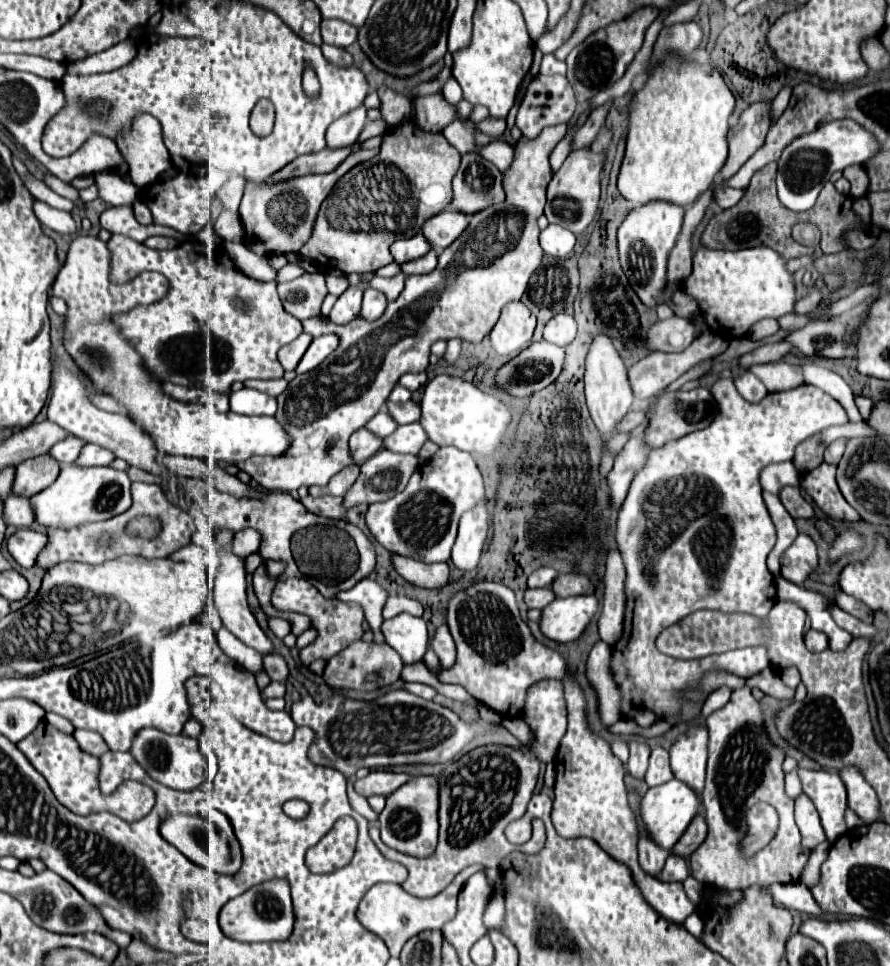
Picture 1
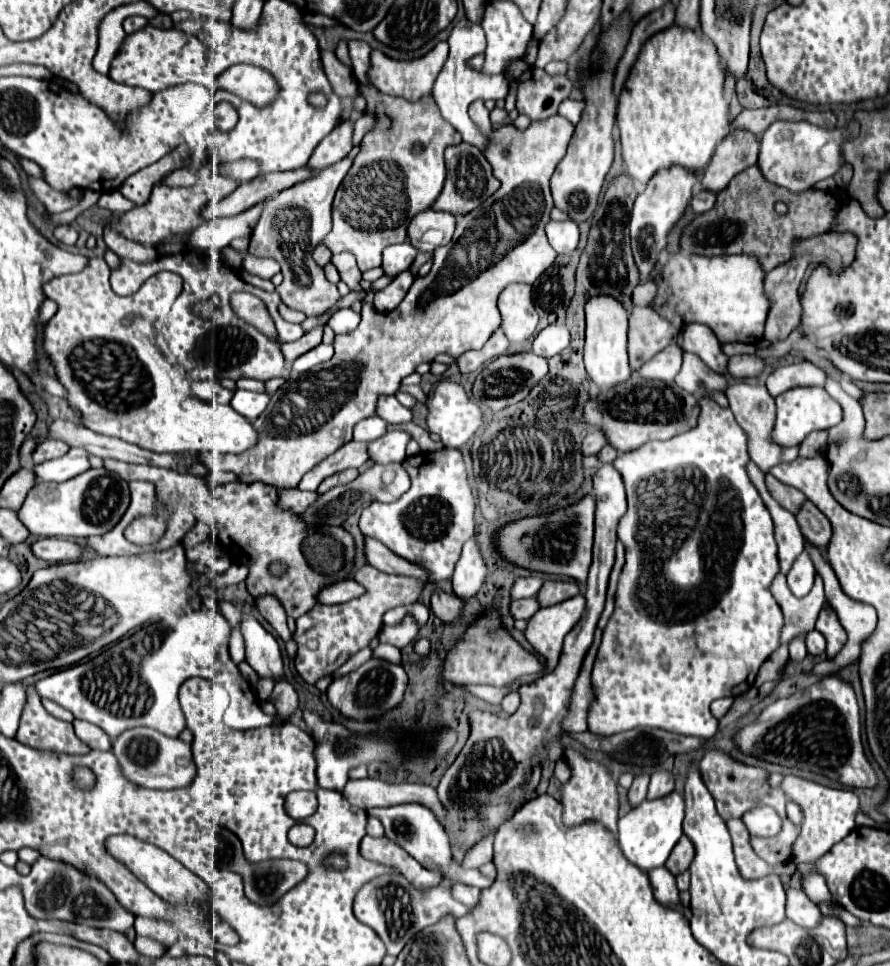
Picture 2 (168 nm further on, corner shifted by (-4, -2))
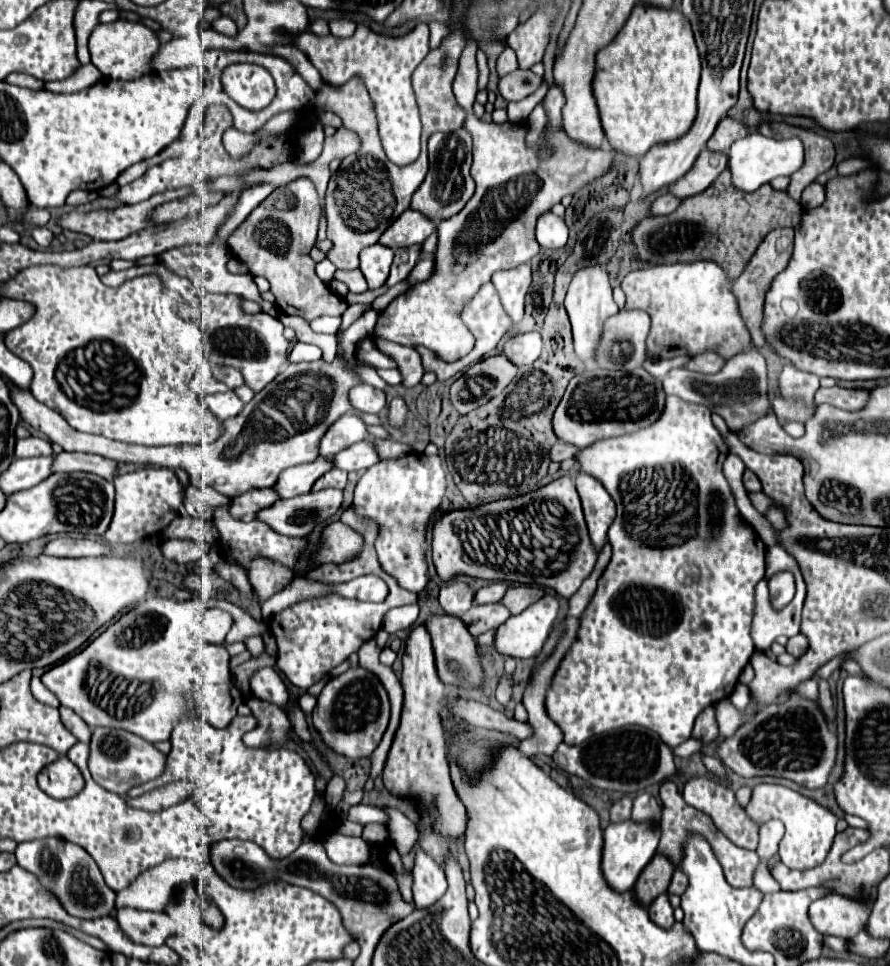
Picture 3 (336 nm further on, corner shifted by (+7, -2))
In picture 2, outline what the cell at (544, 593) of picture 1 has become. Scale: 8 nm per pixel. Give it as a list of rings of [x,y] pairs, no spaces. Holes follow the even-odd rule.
[[[526,598],[526,600],[512,600],[510,602],[510,614],[514,620],[528,620],[536,610],[538,610],[536,598]]]

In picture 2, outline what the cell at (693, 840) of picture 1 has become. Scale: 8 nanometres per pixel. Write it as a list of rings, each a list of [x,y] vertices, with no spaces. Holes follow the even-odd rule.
[[[682,836],[680,838],[680,842],[674,846],[674,850],[672,850],[672,854],[668,856],[668,862],[664,864],[668,870],[670,870],[670,874],[674,874],[674,876],[678,876],[678,874],[682,874],[684,870],[688,870],[688,866],[690,866],[690,862],[694,860],[694,848],[692,848],[692,842],[686,838],[686,836]]]

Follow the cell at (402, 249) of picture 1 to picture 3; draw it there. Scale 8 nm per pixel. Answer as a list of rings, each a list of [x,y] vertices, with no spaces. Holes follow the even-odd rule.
[[[373,244],[367,246],[361,252],[361,272],[367,278],[369,290],[377,290],[385,284],[387,276],[389,276],[389,268],[393,264],[393,256],[395,252],[383,244]]]

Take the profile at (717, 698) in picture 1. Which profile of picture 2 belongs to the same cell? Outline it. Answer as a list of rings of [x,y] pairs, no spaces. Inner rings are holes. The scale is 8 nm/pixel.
[[[720,698],[720,700],[714,700],[714,702],[712,702],[712,716],[720,720],[720,718],[728,712],[730,706],[732,706],[732,698]]]

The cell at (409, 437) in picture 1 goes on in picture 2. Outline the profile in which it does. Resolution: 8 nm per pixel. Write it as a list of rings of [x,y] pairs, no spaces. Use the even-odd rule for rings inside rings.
[[[388,432],[380,436],[376,442],[368,444],[368,456],[376,464],[388,464],[388,462],[402,462],[404,460],[404,450],[410,440],[408,432]]]

